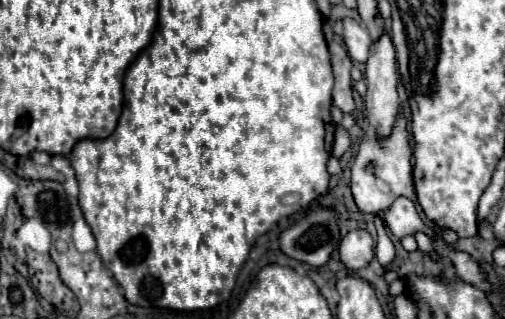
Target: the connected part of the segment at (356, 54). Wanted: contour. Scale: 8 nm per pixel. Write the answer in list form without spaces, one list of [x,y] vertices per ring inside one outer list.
[[[346,18],[344,20],[344,42],[348,48],[348,54],[352,60],[356,62],[366,62],[370,56],[370,34],[364,26],[360,26],[358,22]]]

